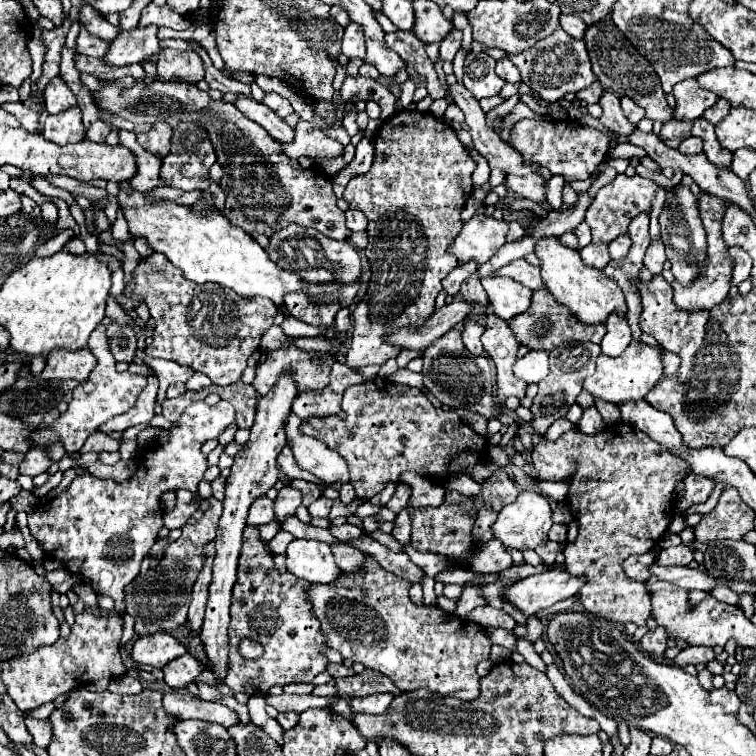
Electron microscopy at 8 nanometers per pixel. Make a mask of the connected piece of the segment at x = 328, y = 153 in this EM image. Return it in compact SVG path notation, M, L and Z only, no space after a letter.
M299 120L297 126L295 126L295 138L293 138L293 142L283 144L283 152L293 160L299 160L301 156L307 156L307 158L335 158L335 156L341 156L343 146L337 140L327 138L311 122Z

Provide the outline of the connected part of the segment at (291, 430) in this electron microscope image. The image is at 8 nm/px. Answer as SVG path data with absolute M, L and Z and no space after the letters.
M291 414L285 422L285 432L287 432L287 440L293 448L293 456L297 460L297 464L305 470L309 470L311 474L315 474L319 480L323 480L325 484L347 484L349 482L349 466L347 462L341 458L341 454L335 454L335 450L331 450L329 446L325 446L325 442L299 434L299 424L301 420Z

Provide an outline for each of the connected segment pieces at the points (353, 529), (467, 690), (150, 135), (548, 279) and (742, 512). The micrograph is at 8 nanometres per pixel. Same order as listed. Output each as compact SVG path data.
M345 522L341 526L331 526L329 530L341 542L349 542L349 540L355 540L355 538L363 536L363 530L359 526L355 526L355 524L349 524L349 522Z
M363 552L363 558L363 570L357 570L353 574L341 572L341 576L331 584L311 584L305 590L307 600L313 606L313 614L321 622L325 644L329 648L335 648L343 656L343 660L361 662L365 668L383 672L403 692L429 688L433 692L439 692L441 696L457 696L463 702L475 700L481 690L475 668L481 660L489 658L491 650L485 628L471 620L459 620L453 614L443 612L439 606L415 606L409 600L411 582L383 570L375 556Z
M157 122L153 126L153 130L149 130L145 134L137 134L137 142L145 150L153 152L155 156L165 158L169 154L169 138L171 138L171 132L173 132L171 126L165 126L163 122Z
M545 238L535 246L535 254L541 260L541 278L547 286L547 290L553 294L557 304L567 306L571 314L583 322L583 324L603 324L609 314L617 312L621 318L627 314L625 296L621 294L621 288L617 282L613 282L609 276L605 276L601 270L593 270L581 262L581 256L577 250L571 250L563 244L559 244L557 238Z
M729 486L719 496L719 504L701 518L695 526L697 542L709 544L713 540L735 540L741 538L745 532L753 530L755 512L741 502L737 490L729 490Z

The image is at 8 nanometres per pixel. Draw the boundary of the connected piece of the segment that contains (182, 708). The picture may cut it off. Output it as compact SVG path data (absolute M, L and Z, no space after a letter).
M169 692L163 694L163 708L175 718L197 718L205 722L215 722L225 728L237 724L237 714L223 704L205 702L187 692Z

